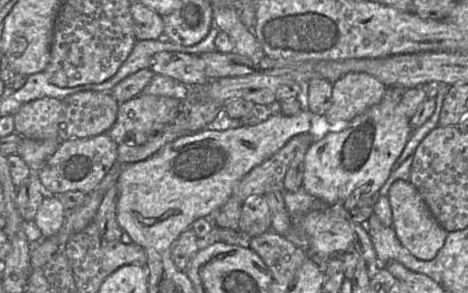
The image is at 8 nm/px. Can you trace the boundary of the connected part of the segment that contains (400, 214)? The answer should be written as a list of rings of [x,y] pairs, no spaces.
[[[397,180],[387,197],[392,210],[392,228],[401,244],[418,259],[433,259],[443,247],[448,232],[433,217],[416,188],[409,181]]]

